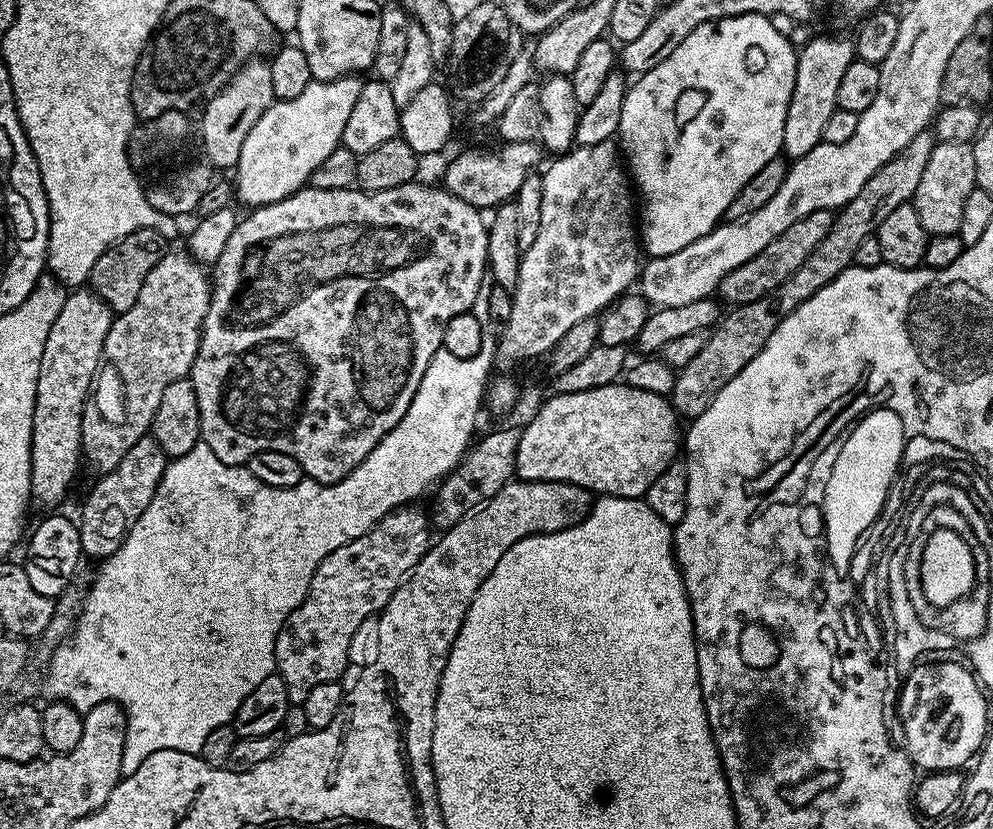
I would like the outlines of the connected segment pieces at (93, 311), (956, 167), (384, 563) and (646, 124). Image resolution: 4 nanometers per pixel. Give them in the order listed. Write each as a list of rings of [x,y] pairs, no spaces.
[[[72,290],[65,295],[62,310],[58,310],[50,334],[46,334],[36,387],[30,450],[32,496],[44,504],[58,503],[67,494],[76,467],[81,467],[84,405],[89,403],[90,389],[102,364],[104,339],[113,319],[112,309],[95,292]]]
[[[937,143],[930,154],[930,162],[926,162],[922,182],[918,182],[918,190],[914,190],[910,201],[914,210],[918,210],[918,219],[921,220],[929,237],[955,236],[959,233],[966,198],[970,198],[975,188],[977,186],[972,145]]]
[[[416,506],[398,508],[395,512],[391,512],[389,516],[383,516],[370,531],[366,534],[362,534],[362,538],[354,538],[354,542],[346,542],[346,546],[338,546],[338,550],[334,550],[318,567],[316,567],[316,572],[313,574],[312,581],[308,587],[308,597],[288,615],[276,639],[276,672],[282,678],[282,682],[286,682],[286,694],[288,695],[289,705],[302,706],[306,702],[306,694],[310,694],[310,690],[314,690],[314,686],[322,686],[322,682],[330,682],[331,680],[339,681],[341,679],[340,675],[348,668],[348,651],[352,648],[352,639],[355,638],[356,631],[358,631],[372,615],[373,619],[377,614],[383,612],[385,606],[390,602],[390,598],[397,592],[401,584],[412,575],[412,571],[418,566],[420,559],[424,557],[429,550],[430,539],[428,540],[428,532],[430,533],[430,520],[425,513],[423,516],[423,514],[416,509]]]
[[[742,14],[698,26],[698,30],[694,30],[694,34],[689,34],[678,46],[678,50],[674,50],[674,54],[670,54],[670,58],[658,62],[658,66],[654,66],[654,70],[643,73],[637,79],[640,81],[629,87],[626,102],[622,108],[618,140],[622,145],[623,155],[626,157],[626,164],[630,169],[631,179],[634,181],[635,191],[638,193],[638,236],[642,241],[643,251],[649,257],[674,254],[674,250],[682,250],[682,246],[690,246],[690,242],[705,236],[711,228],[715,228],[725,219],[730,202],[734,202],[738,190],[742,190],[742,186],[746,186],[746,182],[750,182],[754,178],[754,174],[758,174],[758,170],[762,170],[762,166],[766,166],[766,162],[775,160],[781,155],[784,147],[786,110],[790,106],[790,98],[794,90],[797,55],[797,49],[791,39],[778,34],[778,30],[774,30],[769,17]]]

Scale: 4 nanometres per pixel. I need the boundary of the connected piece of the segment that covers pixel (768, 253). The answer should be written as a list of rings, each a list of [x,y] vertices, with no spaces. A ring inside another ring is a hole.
[[[818,210],[814,214],[806,214],[806,218],[794,222],[794,226],[790,226],[790,230],[786,230],[786,234],[774,238],[774,242],[770,242],[770,246],[766,246],[766,250],[754,254],[754,258],[750,258],[750,262],[742,262],[742,266],[738,266],[738,270],[730,270],[730,274],[726,274],[726,278],[722,278],[718,289],[719,299],[725,305],[728,303],[728,306],[735,306],[758,302],[758,298],[769,296],[778,286],[782,286],[782,282],[786,282],[786,278],[790,278],[790,274],[794,274],[794,270],[798,270],[798,266],[802,266],[802,262],[806,262],[806,258],[810,258],[810,254],[814,254],[818,242],[822,242],[822,238],[826,238],[826,234],[830,234],[833,219],[832,212]]]

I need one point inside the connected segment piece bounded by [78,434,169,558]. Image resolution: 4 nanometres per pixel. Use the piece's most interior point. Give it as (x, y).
(113, 505)

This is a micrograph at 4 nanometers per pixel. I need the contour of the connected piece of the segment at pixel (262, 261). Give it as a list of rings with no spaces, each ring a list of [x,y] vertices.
[[[413,182],[406,186],[398,186],[394,190],[378,190],[377,192],[366,192],[355,186],[343,188],[342,190],[322,190],[321,188],[313,188],[305,186],[300,191],[295,192],[292,196],[282,198],[273,204],[261,204],[253,207],[248,217],[241,219],[237,223],[234,234],[230,234],[230,242],[226,242],[226,250],[222,250],[222,254],[216,260],[214,265],[214,275],[211,277],[212,297],[210,298],[210,306],[206,310],[206,318],[204,325],[200,328],[200,345],[198,346],[198,354],[192,363],[190,379],[194,386],[194,394],[198,394],[198,414],[200,415],[200,439],[203,444],[210,446],[210,450],[214,450],[214,454],[218,454],[218,458],[227,464],[247,465],[250,457],[258,454],[262,450],[282,450],[282,454],[290,454],[290,458],[298,461],[298,466],[302,466],[305,477],[309,480],[317,480],[319,484],[336,484],[342,478],[346,478],[352,471],[374,450],[374,446],[383,436],[390,430],[394,430],[394,426],[398,426],[398,422],[402,422],[402,418],[406,414],[406,410],[410,410],[410,402],[414,402],[414,394],[418,390],[418,386],[422,382],[422,374],[426,374],[426,366],[430,366],[430,358],[434,358],[434,354],[440,349],[444,342],[444,331],[450,322],[450,318],[454,318],[458,314],[469,311],[472,307],[477,294],[481,292],[481,284],[486,277],[486,269],[488,266],[488,226],[481,209],[470,206],[466,202],[462,202],[462,198],[458,198],[453,192],[448,192],[443,186],[436,188],[427,188],[421,182]]]

